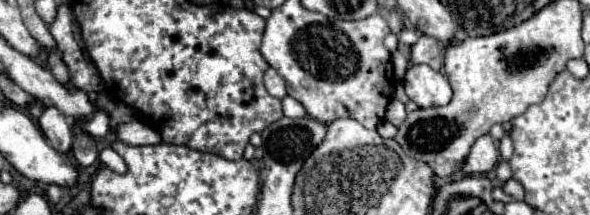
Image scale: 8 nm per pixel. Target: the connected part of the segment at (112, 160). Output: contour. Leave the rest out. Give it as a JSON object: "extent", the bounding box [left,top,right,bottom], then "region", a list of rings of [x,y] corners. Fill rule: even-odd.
{"extent":[100,148,126,174],"region":[[[104,148],[104,150],[100,152],[100,160],[102,160],[108,168],[112,168],[114,172],[118,172],[118,174],[124,174],[124,172],[126,172],[124,160],[122,160],[120,154],[116,154],[112,148]]]}

